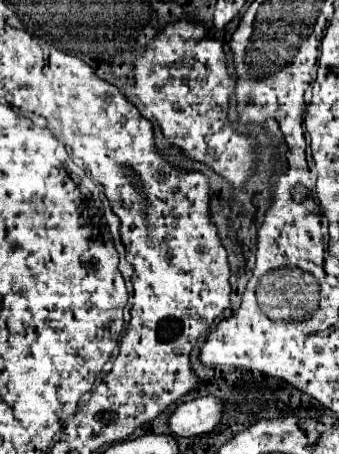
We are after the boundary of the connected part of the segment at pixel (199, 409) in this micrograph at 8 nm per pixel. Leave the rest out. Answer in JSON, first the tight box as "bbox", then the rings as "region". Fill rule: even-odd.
{"bbox":[170,396,224,436],"region":[[[216,396],[194,398],[180,404],[170,416],[170,428],[176,436],[194,436],[212,432],[214,426],[222,420],[224,402]]]}

